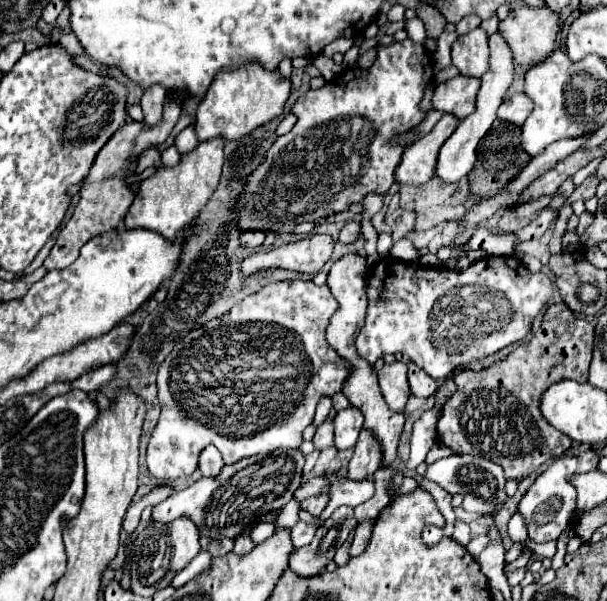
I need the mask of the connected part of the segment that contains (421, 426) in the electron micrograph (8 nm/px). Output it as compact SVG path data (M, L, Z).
M433 406L427 408L421 414L421 418L415 422L410 440L410 457L406 466L408 470L415 470L421 462L425 462L427 452L437 442L437 434L435 434L437 418L439 418L439 410Z

